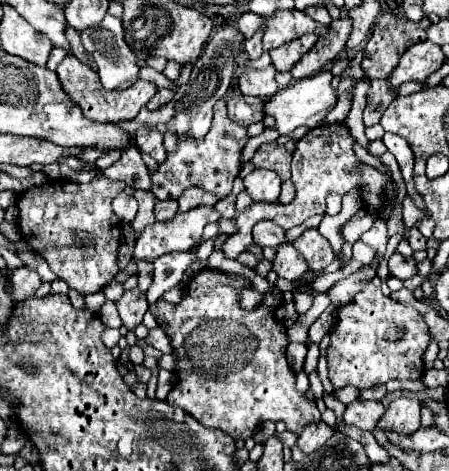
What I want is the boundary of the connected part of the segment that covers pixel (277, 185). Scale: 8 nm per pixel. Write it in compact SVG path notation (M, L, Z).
M255 168L243 178L243 184L253 202L277 202L281 192L281 178L271 170Z

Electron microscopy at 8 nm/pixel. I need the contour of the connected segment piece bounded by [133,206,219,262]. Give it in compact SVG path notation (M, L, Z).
M197 206L197 210L177 214L169 222L155 222L153 226L149 226L149 230L143 230L135 240L133 260L155 262L163 254L191 250L201 240L205 224L217 220L217 210L209 206Z

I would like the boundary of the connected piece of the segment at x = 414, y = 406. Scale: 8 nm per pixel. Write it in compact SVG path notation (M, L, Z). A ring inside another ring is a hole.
M399 398L393 400L385 414L377 422L377 430L393 430L397 434L413 434L421 426L421 400L419 398Z

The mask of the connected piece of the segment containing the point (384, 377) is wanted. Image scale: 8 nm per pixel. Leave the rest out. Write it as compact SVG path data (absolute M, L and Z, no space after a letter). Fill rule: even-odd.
M373 282L353 296L353 300L337 308L337 322L329 332L331 344L327 348L329 378L335 388L355 386L371 388L371 384L385 384L389 380L417 380L423 372L423 352L429 346L429 328L423 316L403 306L381 292ZM389 328L403 328L403 338L389 340Z

